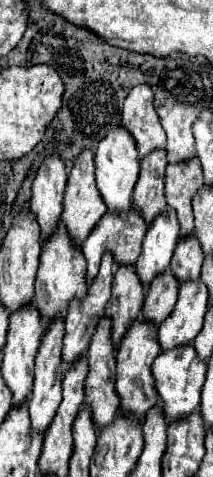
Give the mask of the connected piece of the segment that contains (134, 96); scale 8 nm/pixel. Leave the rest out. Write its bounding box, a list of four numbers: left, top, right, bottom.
[123,85,165,159]

